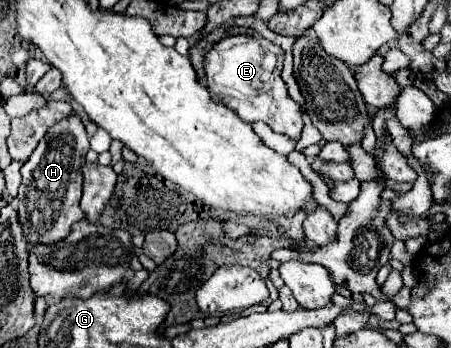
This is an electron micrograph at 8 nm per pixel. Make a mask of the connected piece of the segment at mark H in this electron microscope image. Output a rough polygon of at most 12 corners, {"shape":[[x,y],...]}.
{"shape":[[67,115],[21,167],[29,243],[63,239],[79,207],[89,137]]}

